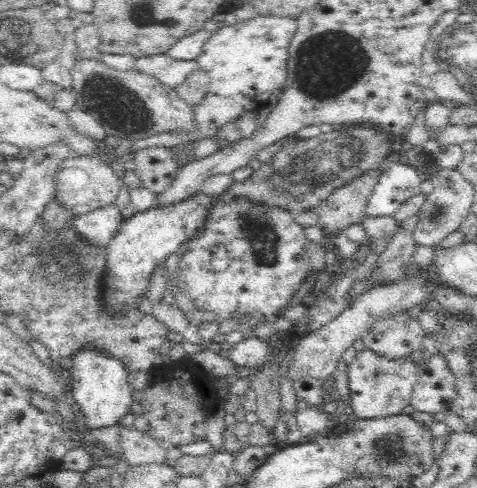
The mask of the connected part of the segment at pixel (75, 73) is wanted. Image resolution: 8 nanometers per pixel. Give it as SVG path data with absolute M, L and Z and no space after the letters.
M100 53L96 59L85 59L82 56L76 59L71 68L71 90L76 97L76 108L95 118L106 137L138 140L171 130L189 131L195 125L191 119L192 107L176 94L175 89L164 86L153 76L140 72L140 69L136 68L136 62L137 58L129 54Z

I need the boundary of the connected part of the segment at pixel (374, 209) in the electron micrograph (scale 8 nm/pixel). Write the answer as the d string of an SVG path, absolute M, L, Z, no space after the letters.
M403 161L388 162L368 200L367 217L392 217L402 203L422 193L422 179L415 169Z

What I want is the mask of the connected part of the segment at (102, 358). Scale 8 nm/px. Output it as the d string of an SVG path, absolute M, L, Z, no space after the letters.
M84 345L77 350L71 361L69 371L73 399L80 406L85 422L92 430L116 425L120 418L128 413L128 408L134 402L133 388L128 382L129 372L126 370L126 365L108 353L94 349L92 345L87 347Z

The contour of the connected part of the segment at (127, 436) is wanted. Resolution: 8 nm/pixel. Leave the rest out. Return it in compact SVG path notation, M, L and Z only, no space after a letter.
M133 425L118 427L118 436L120 438L120 459L124 459L130 466L143 464L166 464L166 454L168 451L160 446L159 440L151 437L146 431L140 431Z

